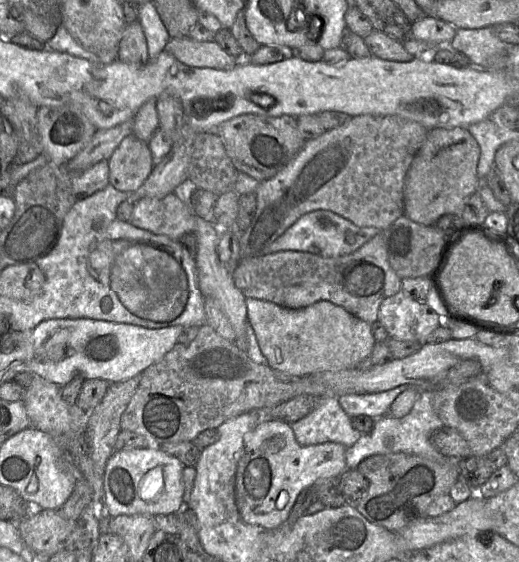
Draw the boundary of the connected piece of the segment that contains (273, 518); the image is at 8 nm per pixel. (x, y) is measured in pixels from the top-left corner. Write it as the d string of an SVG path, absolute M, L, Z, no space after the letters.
M263 419L244 437L243 454L235 479L236 504L241 518L265 530L279 529L289 518L300 492L319 480L340 477L347 469L347 447L335 442L300 445L291 424Z

